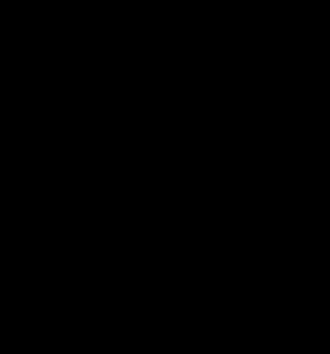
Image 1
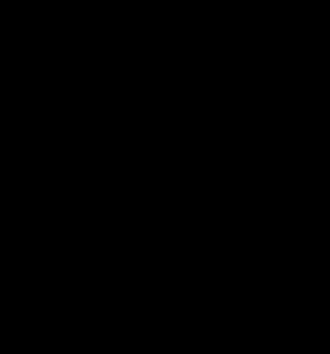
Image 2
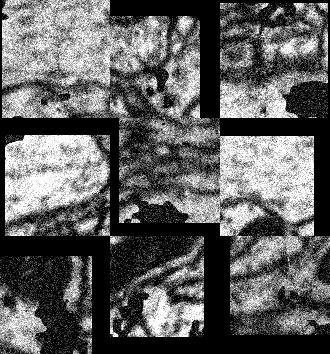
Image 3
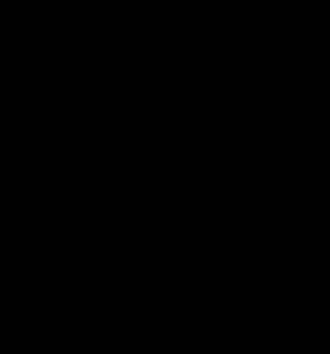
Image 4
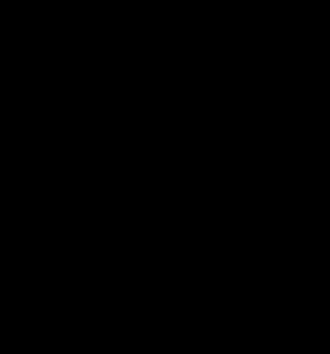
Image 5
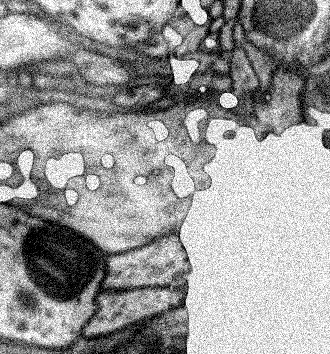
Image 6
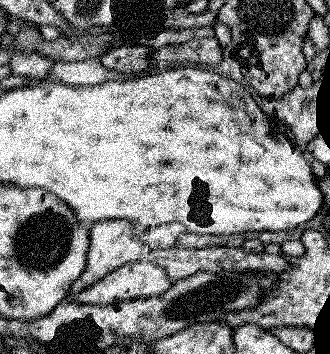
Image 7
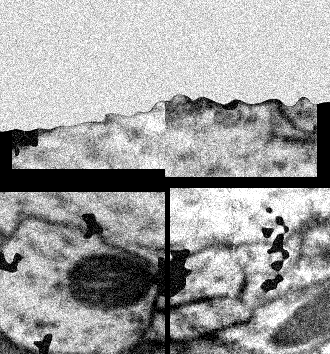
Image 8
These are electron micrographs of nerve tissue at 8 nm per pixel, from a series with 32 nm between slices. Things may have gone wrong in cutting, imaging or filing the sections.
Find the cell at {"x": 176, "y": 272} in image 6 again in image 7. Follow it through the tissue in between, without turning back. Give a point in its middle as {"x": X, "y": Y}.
{"x": 112, "y": 246}

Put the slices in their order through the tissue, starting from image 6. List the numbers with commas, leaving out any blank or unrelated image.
6, 8, 3, 7

